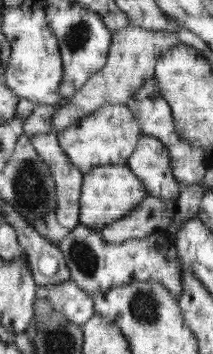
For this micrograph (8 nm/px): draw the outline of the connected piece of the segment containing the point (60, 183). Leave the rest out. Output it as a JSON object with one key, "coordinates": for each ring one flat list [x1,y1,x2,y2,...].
{"coordinates":[[33,134,30,142,48,166,55,183,57,210,54,217,61,226,73,230,80,225,80,190,83,173,75,166,59,145,59,134]]}

